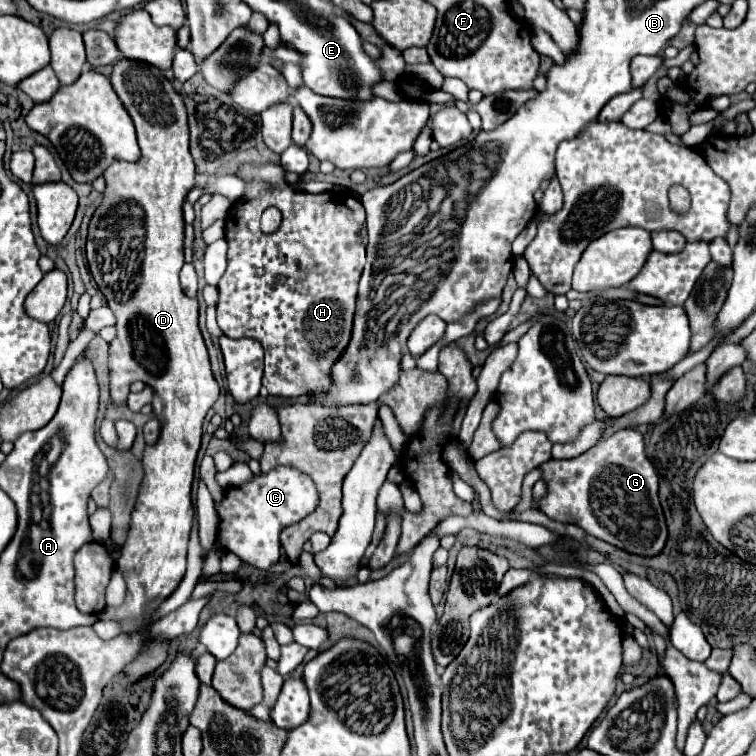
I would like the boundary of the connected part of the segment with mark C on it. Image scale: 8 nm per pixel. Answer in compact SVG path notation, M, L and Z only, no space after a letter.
M286 466L272 468L272 472L254 476L252 482L240 488L226 490L224 500L216 504L220 516L218 538L240 560L260 570L270 570L280 560L280 528L296 522L296 516L298 520L308 516L316 508L316 502L316 486L306 474Z

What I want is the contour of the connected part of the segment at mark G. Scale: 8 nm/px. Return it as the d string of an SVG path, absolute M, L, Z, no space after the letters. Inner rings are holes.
M634 428L618 430L608 440L596 444L594 448L586 450L584 454L580 454L572 460L554 460L552 458L552 460L544 462L542 470L544 470L542 478L548 484L548 494L540 502L540 510L548 518L552 518L556 522L564 522L564 524L578 524L590 536L596 536L612 546L632 552L632 554L654 556L654 554L662 552L668 532L666 532L664 514L662 514L662 508L658 502L658 476L656 476L654 466L650 464L650 460L644 454L644 436L638 430L634 430Z

